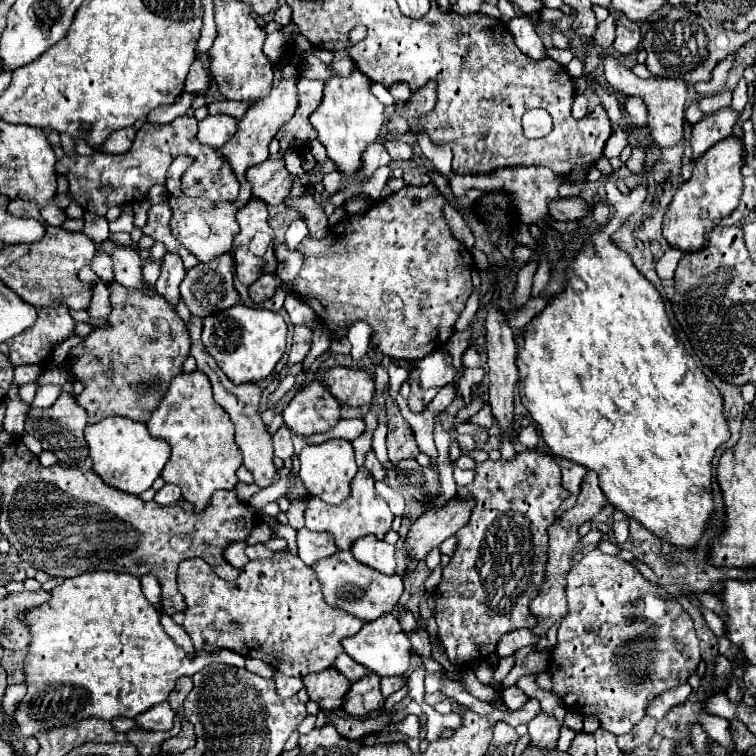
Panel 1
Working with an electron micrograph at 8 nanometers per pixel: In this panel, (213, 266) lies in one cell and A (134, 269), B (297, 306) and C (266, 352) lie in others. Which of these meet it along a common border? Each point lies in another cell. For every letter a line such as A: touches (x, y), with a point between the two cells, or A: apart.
A: apart
B: apart
C: touches (221, 310)

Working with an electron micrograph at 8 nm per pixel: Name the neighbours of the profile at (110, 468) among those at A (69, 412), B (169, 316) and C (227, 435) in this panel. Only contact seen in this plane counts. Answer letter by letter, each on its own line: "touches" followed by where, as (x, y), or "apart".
A: touches (87, 447)
B: touches (120, 416)
C: touches (162, 440)

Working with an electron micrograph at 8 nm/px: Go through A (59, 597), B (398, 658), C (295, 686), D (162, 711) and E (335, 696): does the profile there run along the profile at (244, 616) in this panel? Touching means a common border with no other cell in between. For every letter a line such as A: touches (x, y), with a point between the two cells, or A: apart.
A: touches (220, 650)
B: touches (349, 636)
C: touches (287, 675)
D: apart
E: touches (317, 671)

